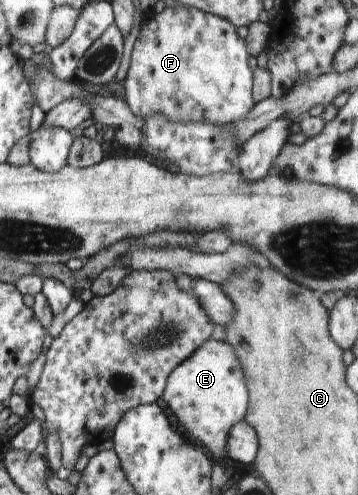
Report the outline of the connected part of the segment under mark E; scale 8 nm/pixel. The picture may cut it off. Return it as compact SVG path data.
M210 338L168 375L162 397L168 408L171 408L178 417L180 428L184 428L183 435L192 444L200 445L200 448L205 449L213 461L219 462L224 456L222 448L226 446L228 433L233 424L243 421L244 415L247 414L249 392L241 364L236 360L232 346L226 341Z

